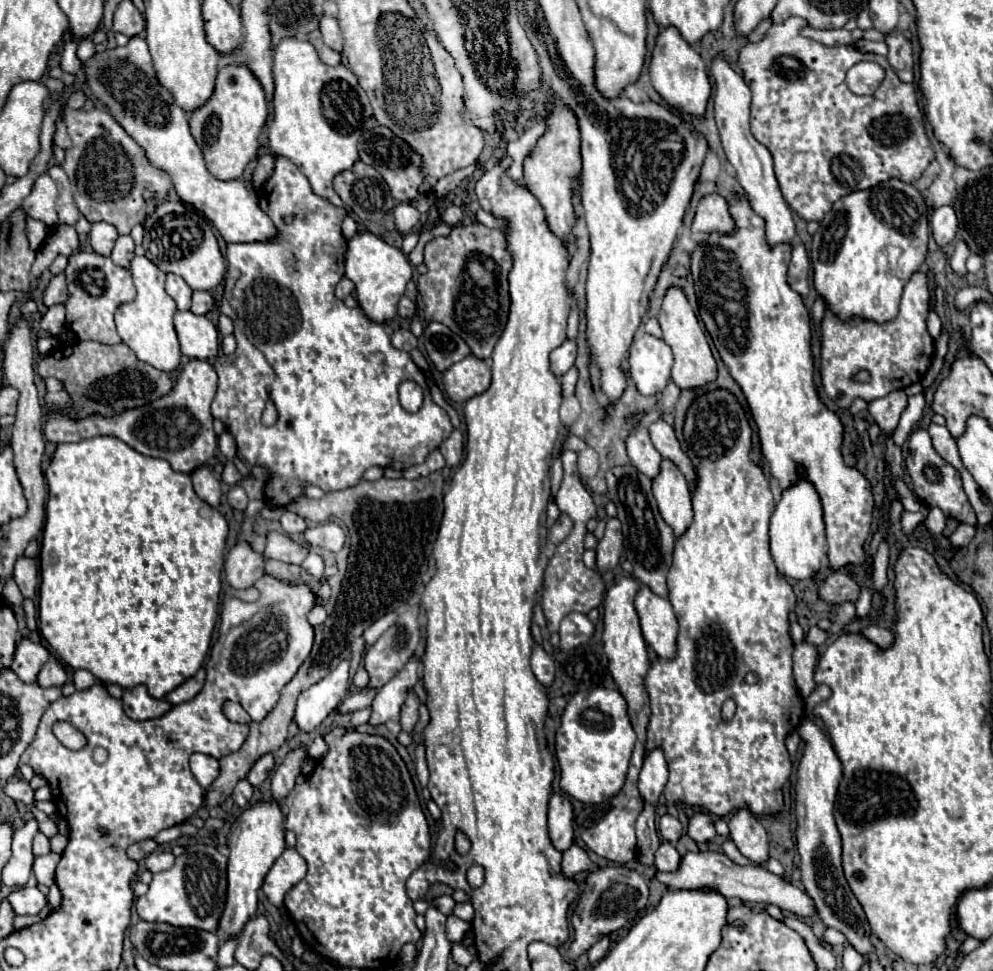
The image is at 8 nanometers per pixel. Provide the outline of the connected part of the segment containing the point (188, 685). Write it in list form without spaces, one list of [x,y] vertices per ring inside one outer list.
[[[199,671],[197,675],[189,677],[183,685],[179,685],[177,689],[173,689],[171,693],[165,695],[165,699],[171,703],[171,705],[177,705],[177,703],[185,703],[185,701],[191,701],[203,687],[205,683],[205,671]]]

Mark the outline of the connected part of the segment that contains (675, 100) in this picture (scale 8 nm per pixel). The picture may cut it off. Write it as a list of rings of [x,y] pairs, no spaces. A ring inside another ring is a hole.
[[[667,27],[659,33],[653,59],[649,65],[649,75],[651,85],[671,109],[683,115],[697,115],[697,117],[705,115],[707,101],[711,97],[711,85],[705,71],[705,63],[699,57],[699,53],[689,43],[685,43],[683,37],[679,37],[679,31],[675,27]]]

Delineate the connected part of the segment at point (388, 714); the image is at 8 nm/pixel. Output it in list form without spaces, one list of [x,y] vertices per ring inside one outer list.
[[[413,655],[407,665],[397,673],[397,677],[393,677],[385,687],[379,689],[371,703],[369,725],[385,725],[387,721],[399,721],[401,705],[405,703],[407,693],[419,681],[419,669],[421,661],[417,655]]]

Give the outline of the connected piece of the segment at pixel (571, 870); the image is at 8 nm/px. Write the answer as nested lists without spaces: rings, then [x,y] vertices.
[[[573,845],[571,849],[567,849],[563,853],[563,861],[561,861],[561,869],[563,869],[563,877],[573,877],[579,871],[593,871],[597,865],[593,865],[593,861],[587,857],[587,853]]]

